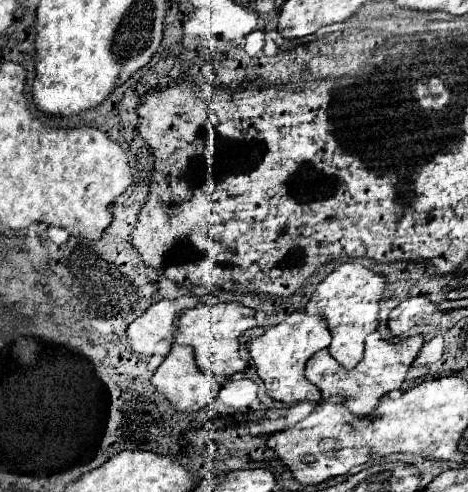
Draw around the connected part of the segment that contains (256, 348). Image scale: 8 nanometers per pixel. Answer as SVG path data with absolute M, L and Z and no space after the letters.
M293 311L285 317L283 323L269 327L265 335L251 339L247 343L247 349L249 355L253 357L253 365L257 367L259 377L265 383L267 395L283 403L299 403L309 399L321 399L319 389L305 379L305 363L313 353L329 347L329 343L331 343L331 335L323 315Z

